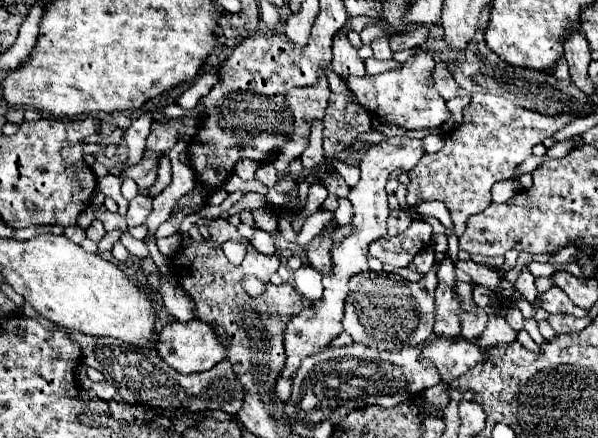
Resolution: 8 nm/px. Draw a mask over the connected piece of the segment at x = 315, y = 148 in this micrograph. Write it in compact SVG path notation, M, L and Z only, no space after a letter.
M316 120L312 124L312 134L310 134L310 144L308 148L304 150L304 154L300 156L304 168L318 168L322 166L322 162L326 160L324 156L324 150L322 150L322 120Z

